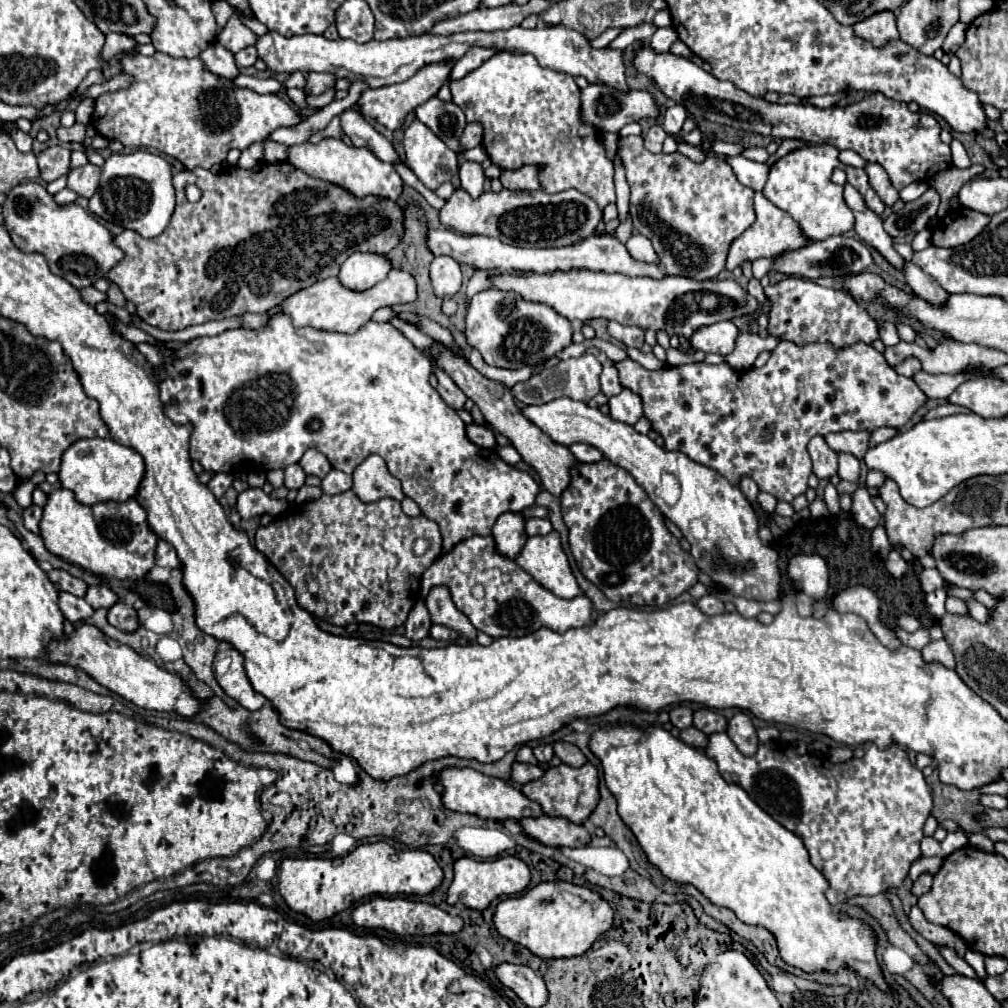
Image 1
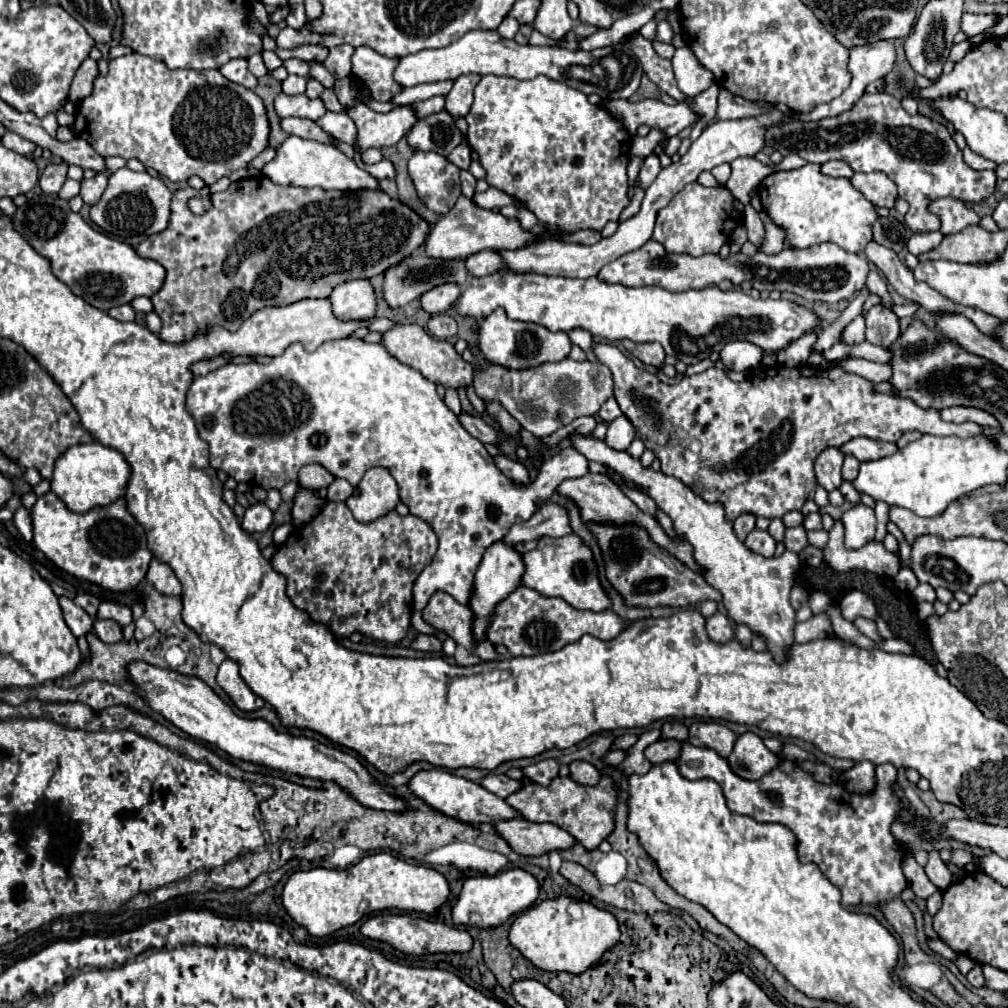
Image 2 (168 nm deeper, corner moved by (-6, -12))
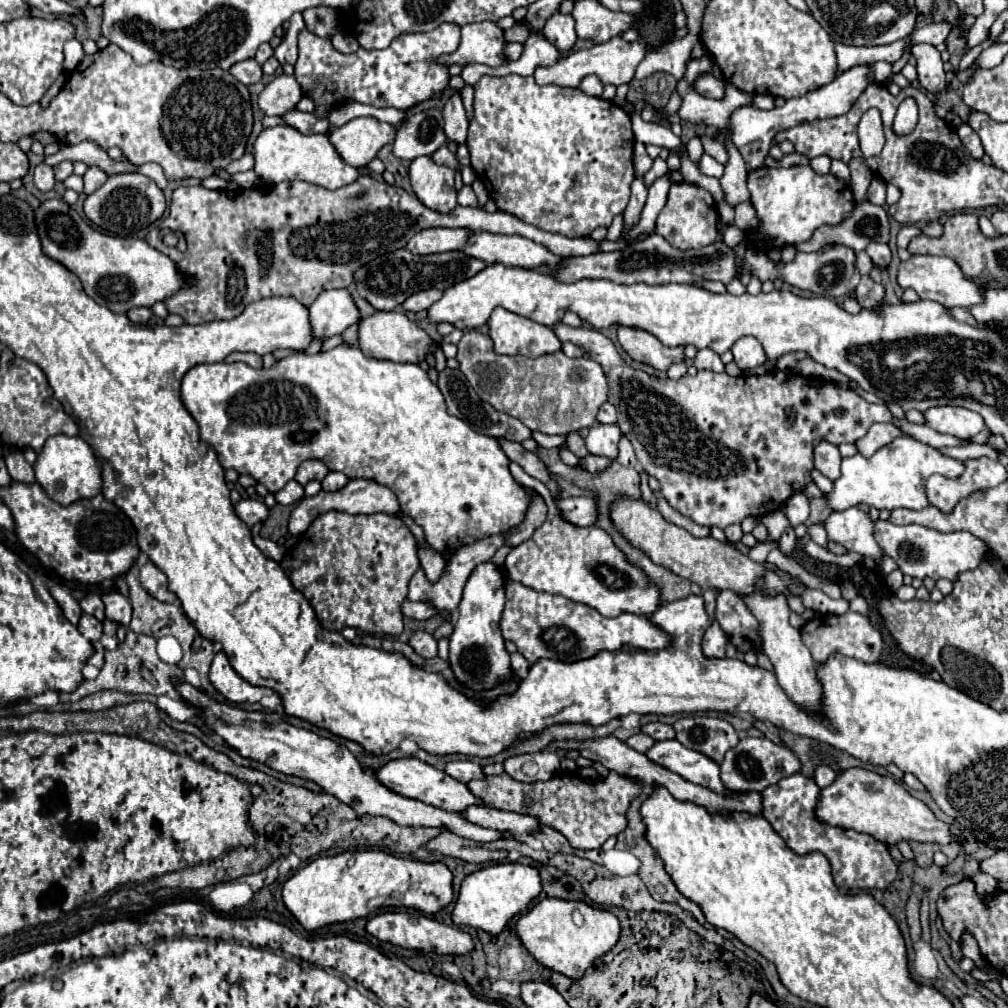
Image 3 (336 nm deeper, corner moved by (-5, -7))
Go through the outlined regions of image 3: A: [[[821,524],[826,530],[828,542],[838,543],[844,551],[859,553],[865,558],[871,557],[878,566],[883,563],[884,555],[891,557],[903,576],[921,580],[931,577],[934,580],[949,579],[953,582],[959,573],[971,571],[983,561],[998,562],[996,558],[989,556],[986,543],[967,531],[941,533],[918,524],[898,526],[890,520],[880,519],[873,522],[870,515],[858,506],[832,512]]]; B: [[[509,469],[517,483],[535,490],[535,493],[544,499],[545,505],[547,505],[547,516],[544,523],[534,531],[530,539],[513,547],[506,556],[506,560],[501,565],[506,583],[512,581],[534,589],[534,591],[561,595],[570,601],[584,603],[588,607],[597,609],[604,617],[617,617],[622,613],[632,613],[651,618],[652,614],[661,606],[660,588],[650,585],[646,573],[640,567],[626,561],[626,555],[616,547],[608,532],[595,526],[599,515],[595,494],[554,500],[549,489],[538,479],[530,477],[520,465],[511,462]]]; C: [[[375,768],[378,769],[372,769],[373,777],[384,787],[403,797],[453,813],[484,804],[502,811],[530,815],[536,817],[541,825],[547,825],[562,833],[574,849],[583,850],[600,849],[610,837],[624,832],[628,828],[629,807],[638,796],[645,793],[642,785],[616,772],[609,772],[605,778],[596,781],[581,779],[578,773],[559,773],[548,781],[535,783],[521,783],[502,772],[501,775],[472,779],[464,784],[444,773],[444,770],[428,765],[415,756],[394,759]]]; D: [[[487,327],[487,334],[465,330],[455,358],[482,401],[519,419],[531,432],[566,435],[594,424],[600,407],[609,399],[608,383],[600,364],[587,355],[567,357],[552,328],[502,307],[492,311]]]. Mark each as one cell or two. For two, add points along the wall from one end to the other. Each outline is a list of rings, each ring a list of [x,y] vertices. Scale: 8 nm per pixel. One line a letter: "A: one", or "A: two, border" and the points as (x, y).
A: two, border (874, 522), (873, 539), (884, 554)
B: two, border (556, 500), (555, 502), (560, 513), (570, 522), (580, 526), (594, 526)
C: two, border (467, 784), (467, 788), (483, 803)
D: two, border (488, 334), (493, 348), (499, 354), (524, 354), (533, 358), (541, 354), (561, 350)

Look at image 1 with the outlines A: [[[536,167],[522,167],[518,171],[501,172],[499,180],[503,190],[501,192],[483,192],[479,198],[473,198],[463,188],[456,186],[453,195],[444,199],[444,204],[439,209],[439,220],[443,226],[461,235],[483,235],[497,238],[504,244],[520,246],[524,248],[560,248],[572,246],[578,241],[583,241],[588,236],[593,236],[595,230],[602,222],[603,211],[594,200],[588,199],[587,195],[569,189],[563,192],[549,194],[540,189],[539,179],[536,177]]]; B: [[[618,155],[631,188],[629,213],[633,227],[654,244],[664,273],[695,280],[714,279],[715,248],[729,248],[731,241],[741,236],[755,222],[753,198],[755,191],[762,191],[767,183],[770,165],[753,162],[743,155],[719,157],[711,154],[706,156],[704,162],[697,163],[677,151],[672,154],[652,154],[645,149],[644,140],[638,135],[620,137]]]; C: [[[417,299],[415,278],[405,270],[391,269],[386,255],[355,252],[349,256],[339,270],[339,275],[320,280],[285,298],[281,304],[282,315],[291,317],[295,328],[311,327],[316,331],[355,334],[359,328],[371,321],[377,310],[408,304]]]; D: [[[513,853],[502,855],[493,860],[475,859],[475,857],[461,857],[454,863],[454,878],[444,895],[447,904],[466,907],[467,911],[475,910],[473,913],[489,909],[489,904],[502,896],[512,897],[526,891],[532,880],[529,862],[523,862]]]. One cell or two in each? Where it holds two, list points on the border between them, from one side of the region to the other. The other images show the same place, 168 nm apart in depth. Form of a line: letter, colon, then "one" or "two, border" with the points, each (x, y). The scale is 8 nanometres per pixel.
A: two, border (503, 189), (522, 190), (540, 189)
B: two, border (721, 157), (734, 175), (754, 191)
C: two, border (391, 269), (375, 285), (363, 291), (349, 290), (335, 277)
D: one

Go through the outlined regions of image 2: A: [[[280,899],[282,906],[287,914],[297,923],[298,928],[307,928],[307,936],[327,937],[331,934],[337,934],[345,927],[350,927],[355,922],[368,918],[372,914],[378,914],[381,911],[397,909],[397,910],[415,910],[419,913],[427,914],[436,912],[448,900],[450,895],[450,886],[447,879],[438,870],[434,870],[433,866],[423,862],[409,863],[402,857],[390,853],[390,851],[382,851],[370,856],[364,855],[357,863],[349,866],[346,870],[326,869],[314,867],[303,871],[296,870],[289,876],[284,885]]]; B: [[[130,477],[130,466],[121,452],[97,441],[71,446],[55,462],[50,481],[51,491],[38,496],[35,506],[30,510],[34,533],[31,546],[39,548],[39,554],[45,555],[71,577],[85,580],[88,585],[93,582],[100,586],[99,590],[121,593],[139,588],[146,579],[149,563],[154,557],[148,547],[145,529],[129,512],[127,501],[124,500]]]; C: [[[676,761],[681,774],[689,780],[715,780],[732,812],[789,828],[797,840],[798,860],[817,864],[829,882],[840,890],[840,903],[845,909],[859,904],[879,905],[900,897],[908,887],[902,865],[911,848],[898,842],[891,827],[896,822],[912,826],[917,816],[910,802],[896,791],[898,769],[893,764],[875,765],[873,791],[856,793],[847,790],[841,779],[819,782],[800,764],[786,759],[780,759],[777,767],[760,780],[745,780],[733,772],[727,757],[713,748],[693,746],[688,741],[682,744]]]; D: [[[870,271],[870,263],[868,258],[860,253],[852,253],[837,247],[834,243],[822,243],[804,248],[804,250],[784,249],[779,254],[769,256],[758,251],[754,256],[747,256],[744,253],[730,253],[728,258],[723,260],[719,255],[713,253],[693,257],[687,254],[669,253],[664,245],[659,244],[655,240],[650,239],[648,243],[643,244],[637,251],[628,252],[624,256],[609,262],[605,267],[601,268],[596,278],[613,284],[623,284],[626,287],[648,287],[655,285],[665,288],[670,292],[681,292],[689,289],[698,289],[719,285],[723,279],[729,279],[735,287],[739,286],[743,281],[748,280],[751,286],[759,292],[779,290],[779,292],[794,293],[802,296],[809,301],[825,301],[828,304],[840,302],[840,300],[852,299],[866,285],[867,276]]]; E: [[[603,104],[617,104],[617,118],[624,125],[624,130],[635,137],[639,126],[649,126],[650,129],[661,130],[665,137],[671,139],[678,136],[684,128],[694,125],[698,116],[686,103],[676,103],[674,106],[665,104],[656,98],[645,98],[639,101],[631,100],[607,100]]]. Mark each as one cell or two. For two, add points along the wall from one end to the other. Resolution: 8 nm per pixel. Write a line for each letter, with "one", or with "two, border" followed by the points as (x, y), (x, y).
A: one
B: two, border (51, 491), (67, 507), (79, 513), (108, 505), (119, 497), (123, 498)
C: one
D: one
E: one

